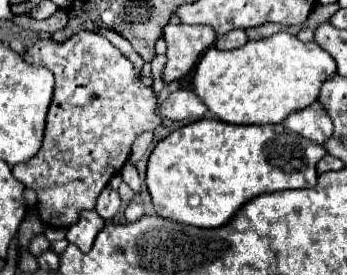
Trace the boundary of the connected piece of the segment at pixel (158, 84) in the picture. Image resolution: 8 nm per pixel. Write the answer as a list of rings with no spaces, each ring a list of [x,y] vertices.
[[[155,55],[151,61],[151,75],[153,75],[153,89],[157,93],[163,87],[163,67],[165,67],[165,55]]]

